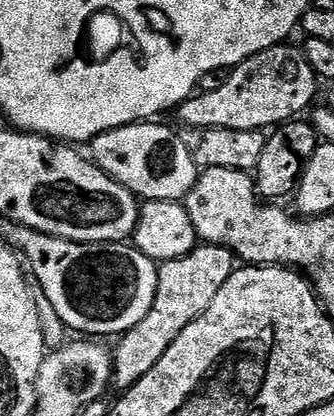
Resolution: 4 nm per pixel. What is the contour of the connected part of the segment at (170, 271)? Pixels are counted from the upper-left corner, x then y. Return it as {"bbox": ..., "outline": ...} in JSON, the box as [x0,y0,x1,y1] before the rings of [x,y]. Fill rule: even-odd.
{"bbox":[112,244,234,391],"outline":[[[198,244],[189,254],[176,260],[163,263],[156,272],[156,295],[154,304],[148,315],[138,320],[134,328],[119,335],[117,346],[114,346],[114,361],[112,363],[112,386],[117,391],[128,390],[162,356],[166,356],[166,348],[182,336],[182,332],[206,308],[210,308],[210,300],[218,296],[218,288],[226,284],[226,280],[234,269],[234,255],[225,245]]]}

